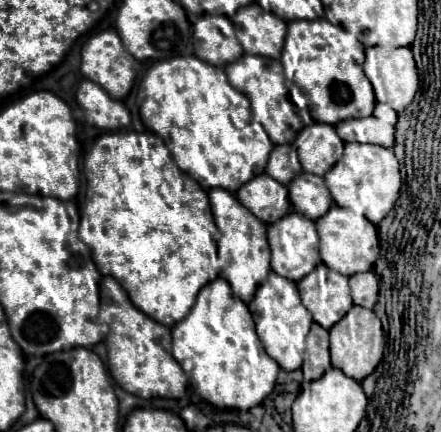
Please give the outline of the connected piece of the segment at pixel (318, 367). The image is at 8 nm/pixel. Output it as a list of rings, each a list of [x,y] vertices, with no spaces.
[[[319,323],[311,325],[311,331],[306,337],[307,358],[301,370],[306,381],[319,379],[329,367],[329,331],[323,329]]]

